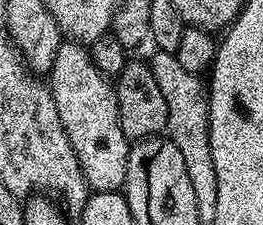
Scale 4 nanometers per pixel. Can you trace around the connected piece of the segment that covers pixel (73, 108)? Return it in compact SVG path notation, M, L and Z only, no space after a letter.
M79 41L61 42L52 62L50 86L54 105L58 105L58 117L62 117L62 125L66 129L66 135L70 137L70 143L78 157L78 165L82 165L82 174L86 177L89 188L93 192L120 191L126 181L130 141L122 133L122 121L118 117L116 88L110 82L109 76L101 73L98 65L94 65L91 50L85 44Z

